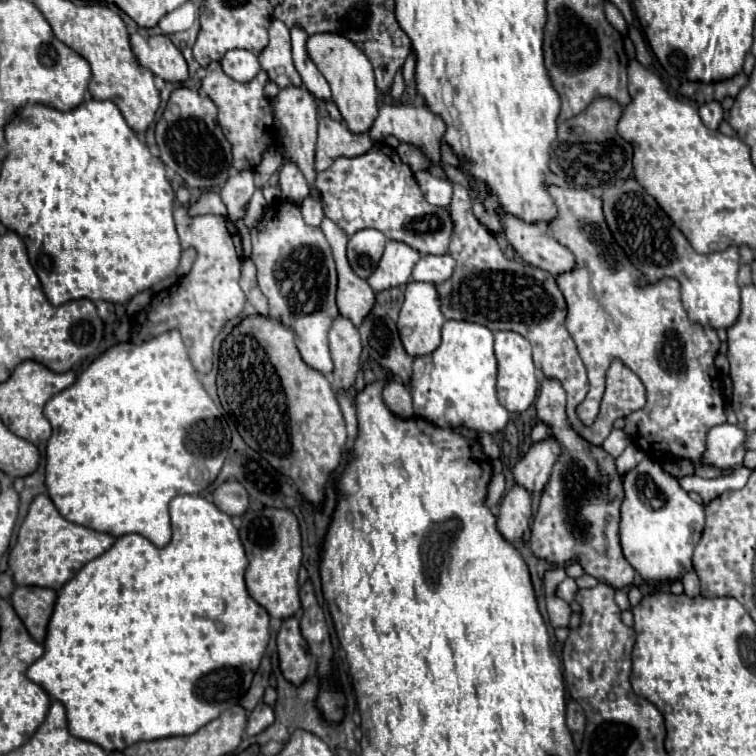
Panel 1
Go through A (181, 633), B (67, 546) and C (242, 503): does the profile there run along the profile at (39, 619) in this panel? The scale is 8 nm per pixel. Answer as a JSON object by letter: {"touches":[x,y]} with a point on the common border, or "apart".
{"A":{"touches":[50,617]},"B":{"touches":[38,586]},"C":"apart"}

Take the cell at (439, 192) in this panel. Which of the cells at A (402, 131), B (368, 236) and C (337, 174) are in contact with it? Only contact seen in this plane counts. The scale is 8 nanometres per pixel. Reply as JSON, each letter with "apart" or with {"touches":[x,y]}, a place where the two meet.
{"A":{"touches":[436,176]},"B":"apart","C":{"touches":[423,196]}}

